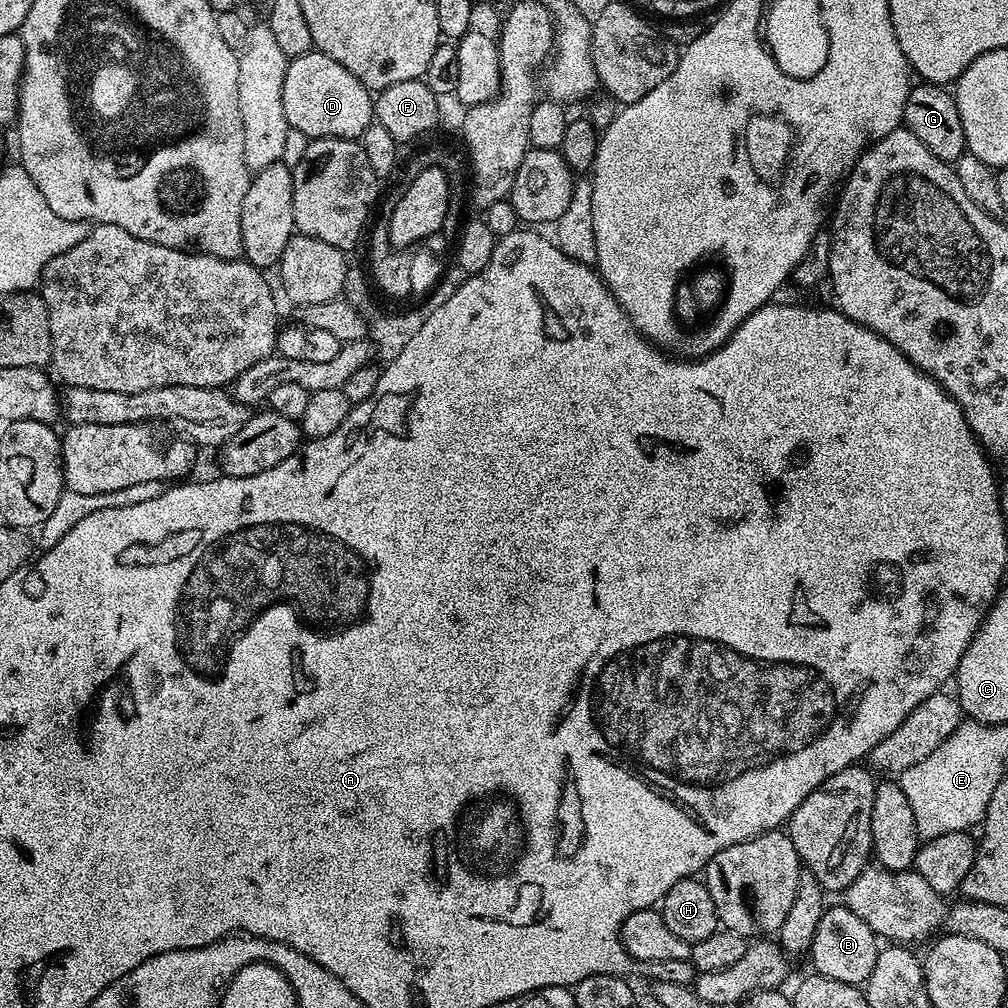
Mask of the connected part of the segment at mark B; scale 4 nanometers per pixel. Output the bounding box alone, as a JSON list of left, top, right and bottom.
[810,906,878,986]

